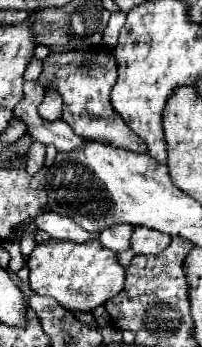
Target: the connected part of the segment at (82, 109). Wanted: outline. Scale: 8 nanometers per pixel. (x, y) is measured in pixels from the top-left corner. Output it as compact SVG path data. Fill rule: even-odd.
M98 48L86 52L50 52L50 56L44 60L44 70L38 82L60 92L64 100L62 120L68 122L78 136L110 142L134 152L146 152L144 142L126 126L126 122L122 122L110 104L110 92L114 88L116 76L118 72L114 52L110 48Z

